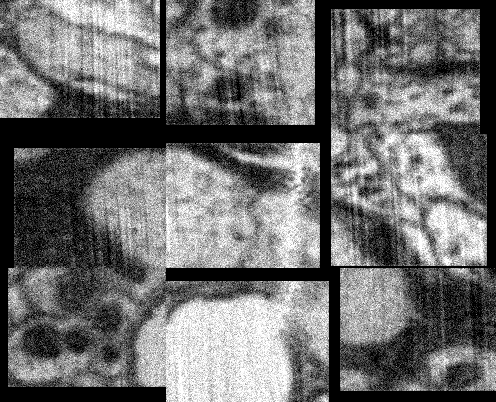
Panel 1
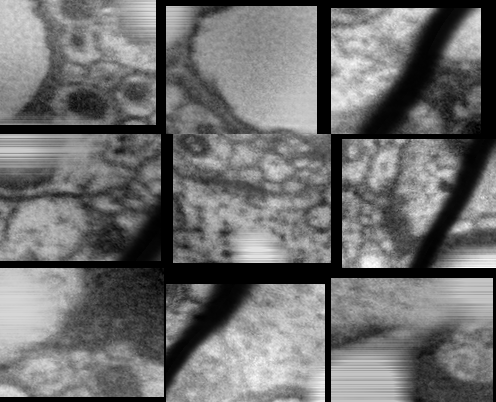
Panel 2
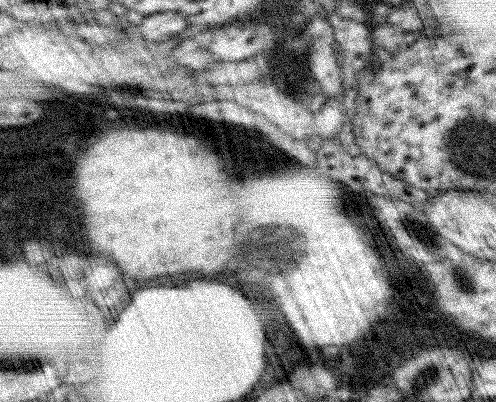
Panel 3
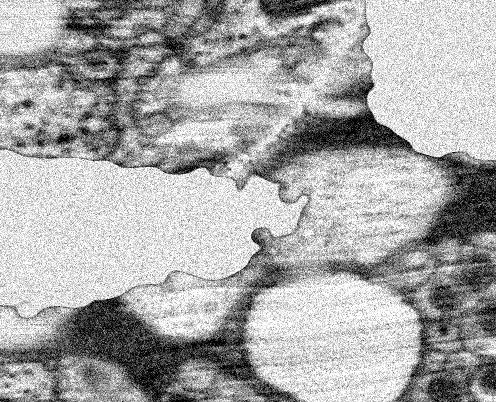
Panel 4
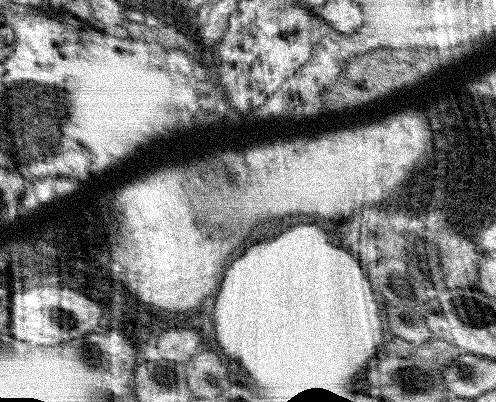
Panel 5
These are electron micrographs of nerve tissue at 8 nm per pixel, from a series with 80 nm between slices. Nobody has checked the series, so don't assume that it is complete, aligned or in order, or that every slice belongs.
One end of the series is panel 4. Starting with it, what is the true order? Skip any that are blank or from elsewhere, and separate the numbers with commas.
4, 3, 2, 5, 1

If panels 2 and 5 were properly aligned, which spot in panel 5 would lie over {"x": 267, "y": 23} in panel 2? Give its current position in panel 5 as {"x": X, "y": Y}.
{"x": 284, "y": 270}

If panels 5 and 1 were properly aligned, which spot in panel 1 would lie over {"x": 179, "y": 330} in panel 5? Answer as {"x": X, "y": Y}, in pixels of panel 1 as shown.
{"x": 344, "y": 371}

